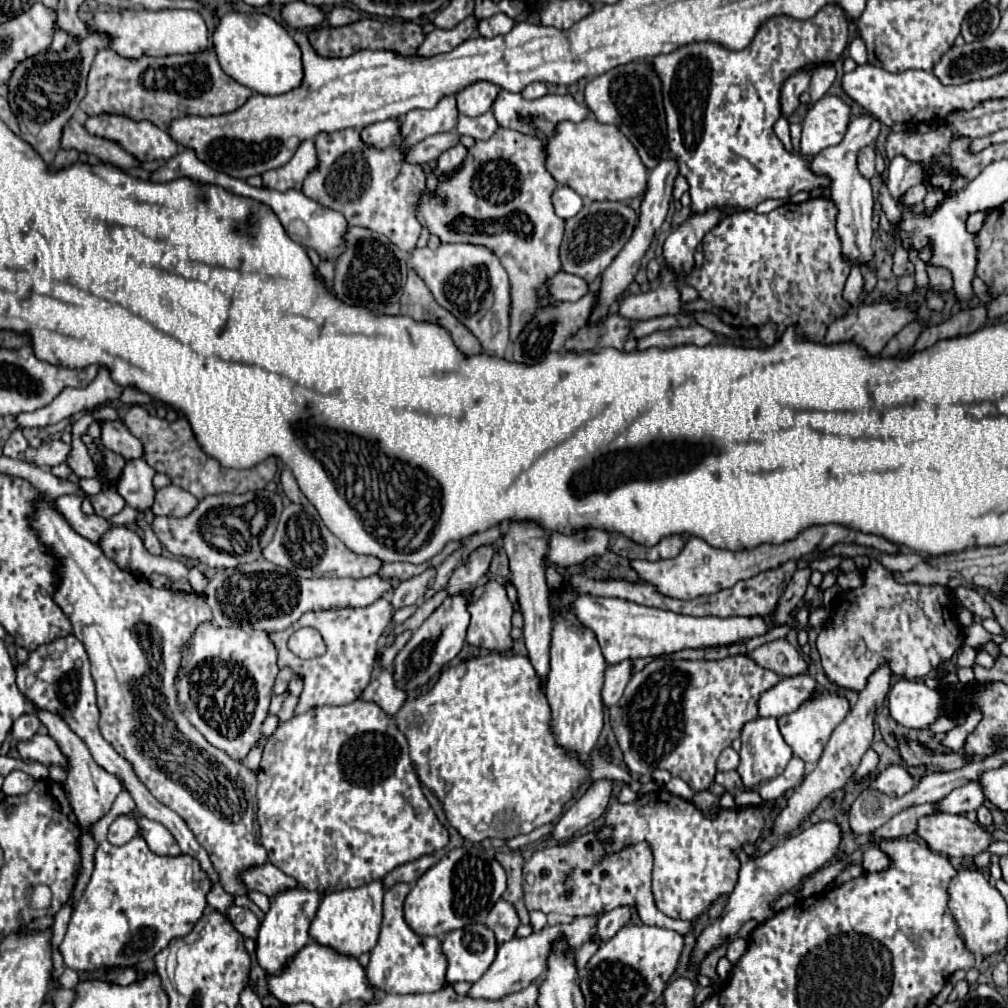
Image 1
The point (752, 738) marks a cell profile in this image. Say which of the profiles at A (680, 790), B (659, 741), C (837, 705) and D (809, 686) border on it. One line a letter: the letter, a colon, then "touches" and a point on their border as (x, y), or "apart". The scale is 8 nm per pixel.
A: apart
B: touches (744, 724)
C: touches (783, 738)
D: touches (768, 716)

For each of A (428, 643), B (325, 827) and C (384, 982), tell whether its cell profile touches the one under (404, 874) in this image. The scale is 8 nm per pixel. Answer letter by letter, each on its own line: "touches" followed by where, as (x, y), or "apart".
A: apart
B: touches (407, 862)
C: touches (398, 883)

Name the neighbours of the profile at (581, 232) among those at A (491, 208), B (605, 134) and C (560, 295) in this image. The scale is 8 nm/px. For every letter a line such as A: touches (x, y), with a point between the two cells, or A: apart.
A: touches (560, 245)
B: touches (607, 200)
C: touches (575, 274)

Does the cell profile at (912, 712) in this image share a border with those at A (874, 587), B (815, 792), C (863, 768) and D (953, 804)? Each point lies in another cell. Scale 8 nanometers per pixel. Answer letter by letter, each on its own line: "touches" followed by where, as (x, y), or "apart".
A: touches (911, 679)
B: touches (886, 695)
C: apart
D: apart

